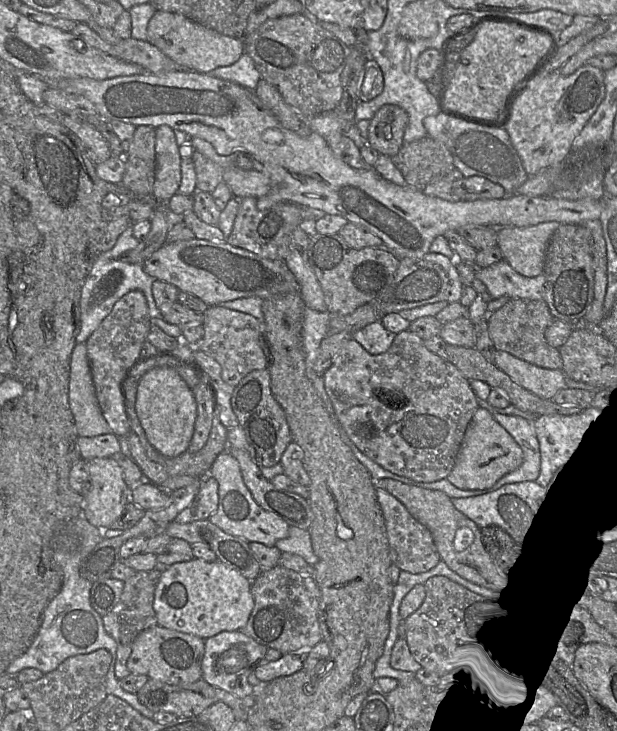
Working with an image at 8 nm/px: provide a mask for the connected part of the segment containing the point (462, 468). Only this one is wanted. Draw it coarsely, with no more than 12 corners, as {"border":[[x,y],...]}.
{"border":[[479,407],[446,479],[491,488],[522,463],[521,447]]}

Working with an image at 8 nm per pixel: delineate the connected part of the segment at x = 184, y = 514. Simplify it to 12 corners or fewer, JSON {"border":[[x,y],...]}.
{"border":[[203,478],[193,502],[175,522],[209,519],[218,508],[219,484]]}

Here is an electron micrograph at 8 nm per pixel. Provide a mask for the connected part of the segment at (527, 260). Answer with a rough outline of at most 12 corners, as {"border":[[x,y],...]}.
{"border":[[560,225],[496,228],[503,259],[522,276],[541,275]]}

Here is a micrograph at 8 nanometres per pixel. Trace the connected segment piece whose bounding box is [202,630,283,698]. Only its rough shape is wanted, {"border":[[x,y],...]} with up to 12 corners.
{"border":[[242,631],[204,639],[202,678],[239,698],[279,650]]}

